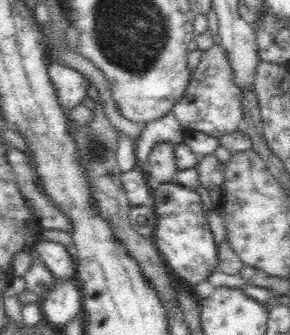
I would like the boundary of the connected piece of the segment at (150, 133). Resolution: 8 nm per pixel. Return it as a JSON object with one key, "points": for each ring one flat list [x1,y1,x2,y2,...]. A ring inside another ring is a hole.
{"points":[[175,111,164,118,152,121,144,126,144,131,138,140,139,166,144,169,146,175,150,172,150,155,159,142,184,143,187,137,186,130]]}

